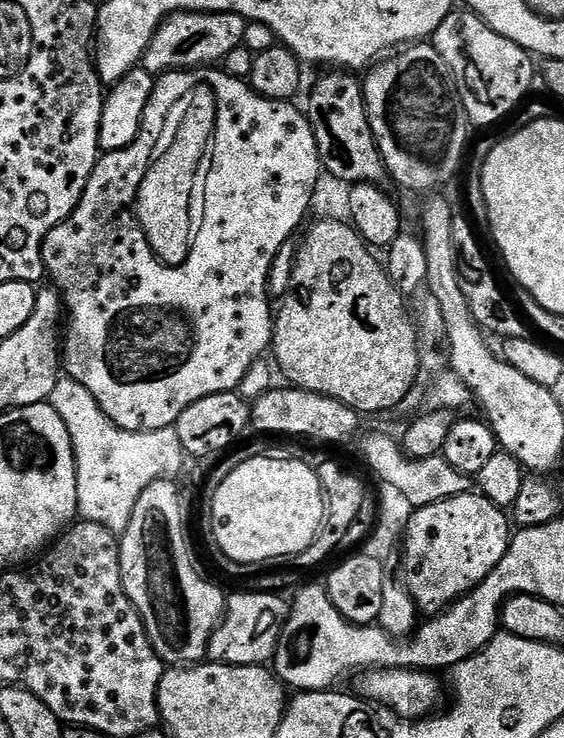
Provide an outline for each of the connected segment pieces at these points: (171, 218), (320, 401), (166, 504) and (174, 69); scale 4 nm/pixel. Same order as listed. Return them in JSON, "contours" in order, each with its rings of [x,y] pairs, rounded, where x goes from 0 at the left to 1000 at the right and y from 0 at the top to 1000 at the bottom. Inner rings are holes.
{"contours":[[[[362,111],[349,119],[335,118],[305,145],[284,184],[291,207],[285,211],[282,207],[264,222],[259,241],[252,241],[252,252],[241,264],[241,293],[248,297],[248,309],[277,348],[303,363],[314,363],[333,352],[337,316],[344,309],[333,280],[340,276],[340,259],[348,255],[348,232],[353,228],[356,232],[358,218],[371,210],[381,175],[383,134],[374,118]]],[[[516,523],[484,524],[480,531],[465,534],[445,549],[449,581],[461,585],[498,585],[504,591],[548,591],[553,596],[583,596],[603,602],[617,596],[638,580],[640,565],[626,553],[615,553],[583,537],[566,537],[560,531],[539,531]]],[[[305,648],[275,650],[252,664],[252,675],[245,675],[245,686],[238,686],[230,713],[211,728],[213,771],[223,805],[245,827],[266,870],[285,894],[298,902],[339,902],[356,898],[369,888],[369,867],[397,839],[401,802],[387,793],[360,786],[340,760],[333,726],[326,722],[326,683],[319,679],[319,661],[312,654]]],[[[309,16],[284,31],[266,62],[259,62],[252,89],[271,100],[312,100],[326,95],[319,92],[348,92],[353,87],[388,88],[408,68],[433,57],[440,31],[413,16]]]]}

